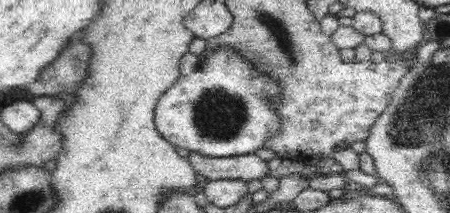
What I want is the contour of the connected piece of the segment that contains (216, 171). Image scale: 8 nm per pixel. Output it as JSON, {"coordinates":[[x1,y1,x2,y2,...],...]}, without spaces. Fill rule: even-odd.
{"coordinates":[[190,153,188,160,202,181,216,179,241,179,253,181,269,175,271,167,267,160,260,159,255,153,233,157,207,157]]}

